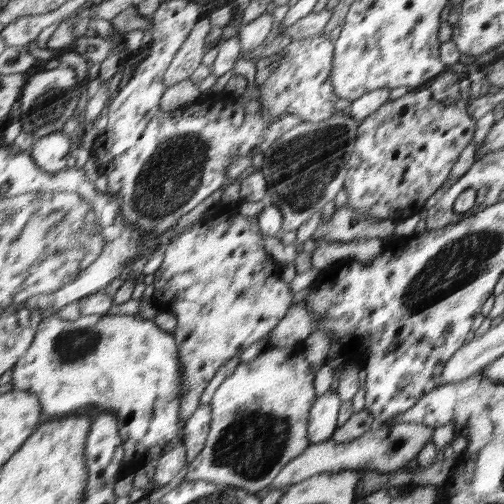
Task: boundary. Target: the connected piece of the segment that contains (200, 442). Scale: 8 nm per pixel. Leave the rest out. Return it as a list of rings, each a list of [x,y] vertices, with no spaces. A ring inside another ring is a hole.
[[[210,403],[202,405],[190,415],[188,422],[182,429],[183,444],[186,449],[186,463],[191,463],[198,453],[204,448],[210,428],[212,413]]]

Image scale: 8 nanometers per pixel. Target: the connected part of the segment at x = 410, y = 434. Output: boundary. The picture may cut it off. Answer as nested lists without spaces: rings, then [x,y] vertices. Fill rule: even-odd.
[[[386,423],[380,425],[377,429],[371,428],[362,436],[346,443],[336,443],[334,439],[328,439],[324,442],[313,444],[306,448],[302,455],[297,456],[277,475],[277,478],[270,484],[271,490],[286,490],[314,474],[326,471],[348,470],[379,470],[381,473],[388,473],[395,469],[405,469],[406,464],[416,454],[424,448],[426,440],[432,438],[435,427],[429,427],[420,423],[402,423],[392,425]]]

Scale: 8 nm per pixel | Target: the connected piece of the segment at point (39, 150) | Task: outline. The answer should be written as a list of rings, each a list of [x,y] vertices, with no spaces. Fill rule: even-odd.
[[[60,130],[35,140],[30,151],[34,156],[34,163],[52,174],[66,168],[68,159],[73,154],[69,135]]]

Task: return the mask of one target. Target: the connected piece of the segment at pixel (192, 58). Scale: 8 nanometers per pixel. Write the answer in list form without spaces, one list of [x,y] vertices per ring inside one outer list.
[[[206,15],[198,19],[190,31],[190,35],[184,40],[182,47],[178,49],[172,62],[168,65],[164,73],[163,86],[170,88],[178,82],[186,80],[198,68],[198,65],[202,64],[202,57],[209,48],[206,46],[205,40],[210,32],[210,27]]]

